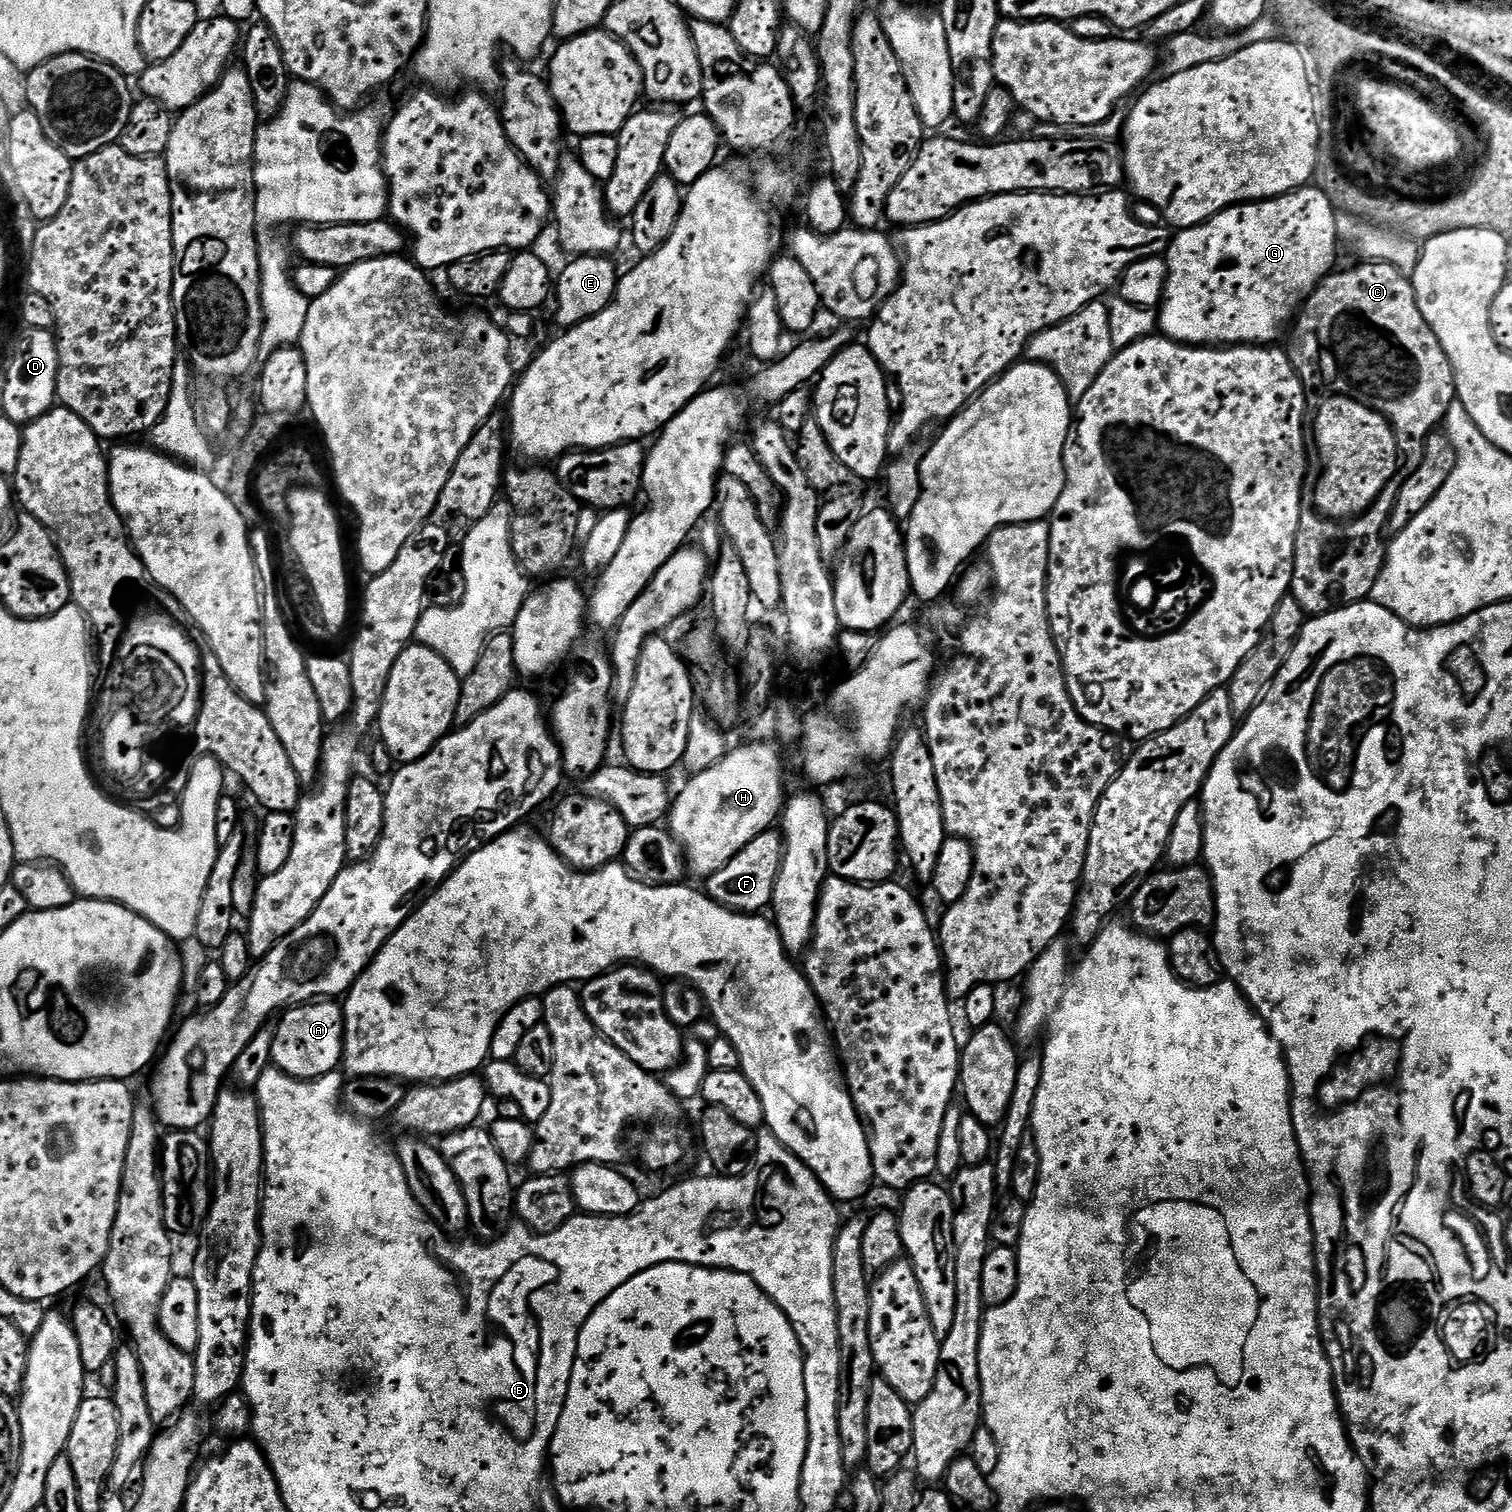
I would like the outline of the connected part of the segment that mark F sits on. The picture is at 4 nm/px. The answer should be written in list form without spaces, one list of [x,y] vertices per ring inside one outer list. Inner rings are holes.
[[[769,830],[758,834],[758,838],[742,846],[742,850],[738,850],[738,854],[734,854],[734,858],[730,858],[726,866],[722,866],[722,870],[707,877],[706,891],[709,898],[734,912],[763,913],[772,903],[774,882],[778,878],[783,857],[784,837],[779,831]]]

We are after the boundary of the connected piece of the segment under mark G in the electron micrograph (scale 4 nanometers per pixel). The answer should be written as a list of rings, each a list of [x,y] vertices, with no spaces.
[[[1305,186],[1288,192],[1285,196],[1274,196],[1271,200],[1257,200],[1247,204],[1236,204],[1233,208],[1222,210],[1216,216],[1211,216],[1205,224],[1199,224],[1193,228],[1181,228],[1172,237],[1172,243],[1168,245],[1166,263],[1168,265],[1168,277],[1164,283],[1164,299],[1158,309],[1158,328],[1163,335],[1179,344],[1195,344],[1197,346],[1239,346],[1251,344],[1253,346],[1272,346],[1277,343],[1280,335],[1285,335],[1286,329],[1293,323],[1294,317],[1303,308],[1308,295],[1324,281],[1337,267],[1336,234],[1337,211],[1332,207],[1330,198],[1320,188]]]

